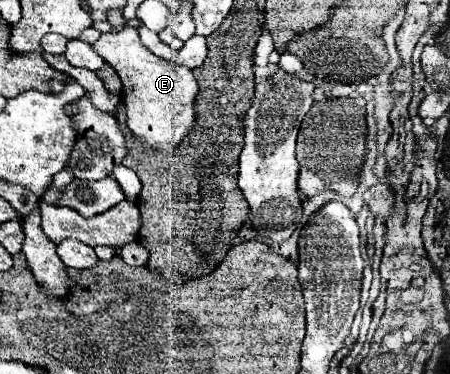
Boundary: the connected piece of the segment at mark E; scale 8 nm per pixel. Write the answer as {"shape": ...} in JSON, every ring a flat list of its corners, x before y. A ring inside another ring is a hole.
{"shape":[[124,27,114,33,102,33,92,45,94,51,108,61,122,79,122,103,126,107,126,127,146,147,170,151,194,129,194,101,198,83,188,67,176,65,150,53,138,37,138,29]]}

